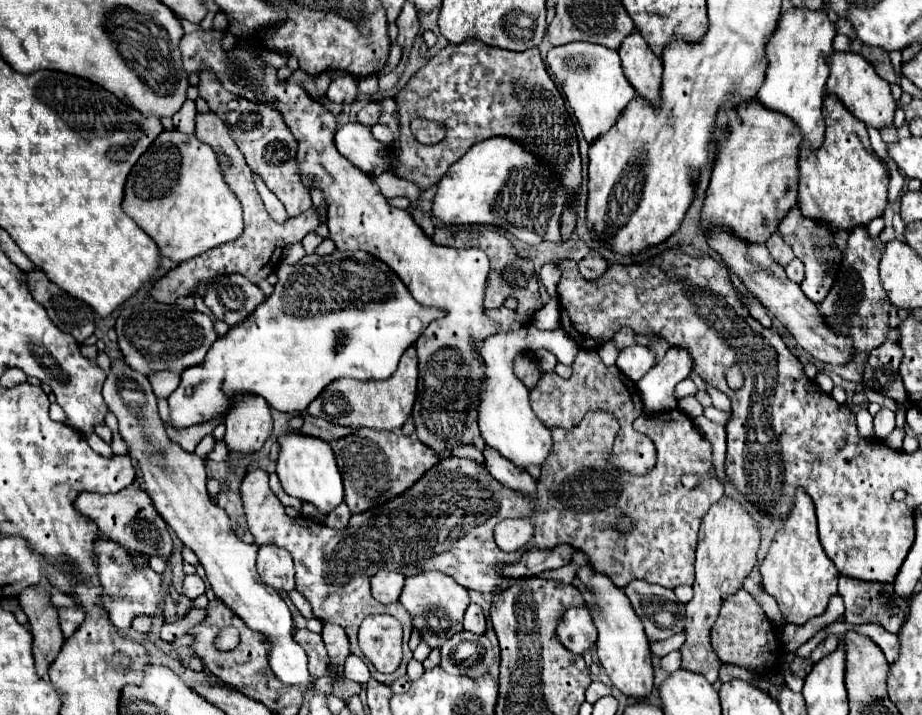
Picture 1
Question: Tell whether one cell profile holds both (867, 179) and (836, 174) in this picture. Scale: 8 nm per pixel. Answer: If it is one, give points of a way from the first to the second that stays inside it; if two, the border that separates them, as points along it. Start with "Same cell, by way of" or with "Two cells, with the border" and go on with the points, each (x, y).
Same cell, by way of (850, 178)

